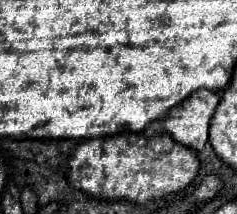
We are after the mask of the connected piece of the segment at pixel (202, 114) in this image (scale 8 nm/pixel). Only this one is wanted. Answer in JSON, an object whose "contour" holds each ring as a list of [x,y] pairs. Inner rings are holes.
{"contour":[[[193,92],[185,104],[179,104],[165,116],[165,120],[157,120],[145,128],[147,134],[171,134],[183,146],[193,150],[203,150],[209,140],[209,122],[219,104],[219,96],[215,92]]]}

